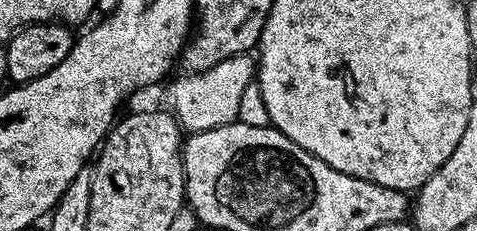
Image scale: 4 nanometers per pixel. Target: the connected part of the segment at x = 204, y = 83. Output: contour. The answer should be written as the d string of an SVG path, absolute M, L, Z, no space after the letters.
M240 54L201 73L181 74L175 82L170 81L165 90L164 105L174 114L182 127L197 133L211 128L229 126L238 121L241 104L248 86L256 75L256 61L249 54Z

